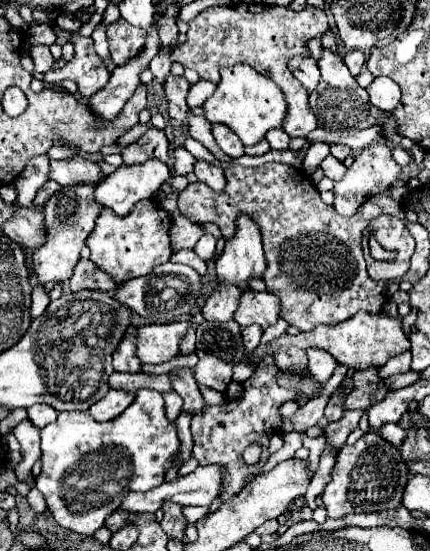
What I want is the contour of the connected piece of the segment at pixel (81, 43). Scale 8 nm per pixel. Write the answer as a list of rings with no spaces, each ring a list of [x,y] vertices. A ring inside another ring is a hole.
[[[73,35],[71,41],[75,45],[73,59],[63,69],[55,69],[51,73],[45,73],[44,83],[55,84],[63,81],[63,79],[71,79],[77,83],[79,93],[89,99],[101,87],[105,87],[105,83],[109,81],[111,75],[109,75],[107,63],[93,51],[91,39]]]

